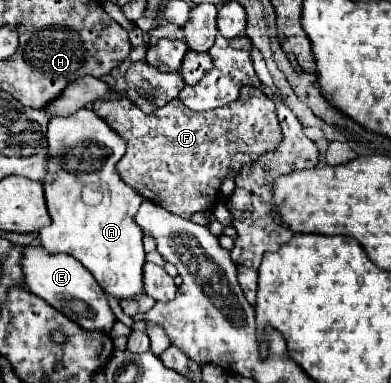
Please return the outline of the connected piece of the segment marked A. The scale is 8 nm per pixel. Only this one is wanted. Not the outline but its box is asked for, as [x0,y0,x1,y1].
[39,109,143,299]

